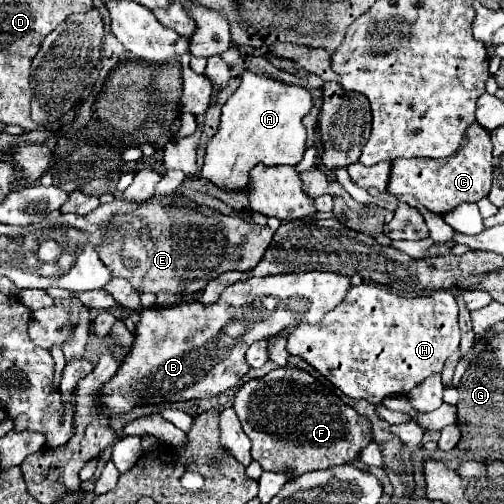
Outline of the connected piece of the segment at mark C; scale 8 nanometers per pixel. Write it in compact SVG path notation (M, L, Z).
M473 123L467 129L467 141L463 151L455 153L449 159L401 159L391 165L391 179L387 191L391 195L411 195L419 201L421 207L445 215L453 211L461 203L475 203L489 195L491 189L491 159L493 145L489 139L489 131L485 131L479 123Z

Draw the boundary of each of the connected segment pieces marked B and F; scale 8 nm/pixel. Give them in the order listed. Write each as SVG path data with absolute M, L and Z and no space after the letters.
M281 273L269 277L251 277L241 283L229 285L229 289L221 293L219 301L209 307L203 307L195 301L181 303L175 307L143 309L131 355L123 361L113 381L101 389L101 401L107 407L107 415L111 417L115 413L127 413L133 405L143 403L211 399L215 395L229 391L249 371L249 365L245 361L245 349L249 349L253 341L271 337L279 333L285 325L297 327L299 323L319 323L325 313L329 313L343 301L349 287L351 279L337 273Z
M279 367L269 371L261 379L251 379L237 391L233 409L241 421L243 431L253 441L251 455L265 471L287 471L289 477L301 475L313 469L327 469L333 465L353 463L357 453L373 439L371 423L361 417L353 407L341 401L327 385L315 379L311 373L297 367Z

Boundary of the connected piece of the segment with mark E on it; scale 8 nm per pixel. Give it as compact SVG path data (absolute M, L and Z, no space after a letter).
M173 193L169 197L151 197L135 213L115 215L111 219L111 223L117 227L121 227L121 221L133 221L133 225L145 225L145 221L149 221L149 225L153 225L153 229L165 229L163 235L159 235L155 239L139 241L137 237L121 237L121 239L113 239L113 241L101 245L101 249L97 249L103 265L111 271L113 277L127 279L133 285L133 289L139 293L155 293L155 295L157 293L191 295L191 293L203 291L211 279L223 275L227 271L249 273L261 261L263 253L267 251L267 247L273 239L273 231L269 227L245 223L243 219L237 219L237 217L225 217L219 211L213 211L205 205L197 205L191 199L181 197L177 193Z

